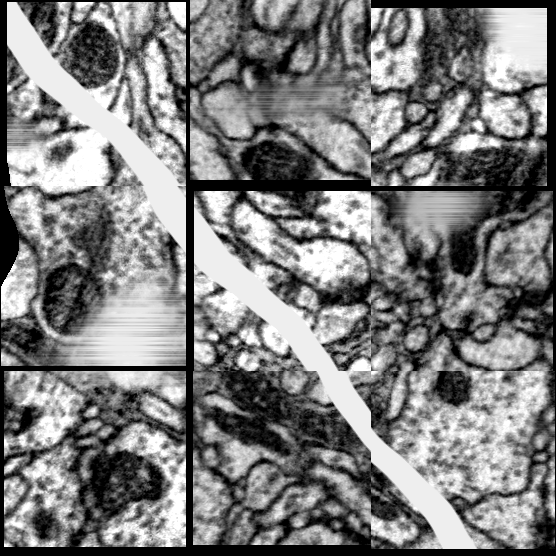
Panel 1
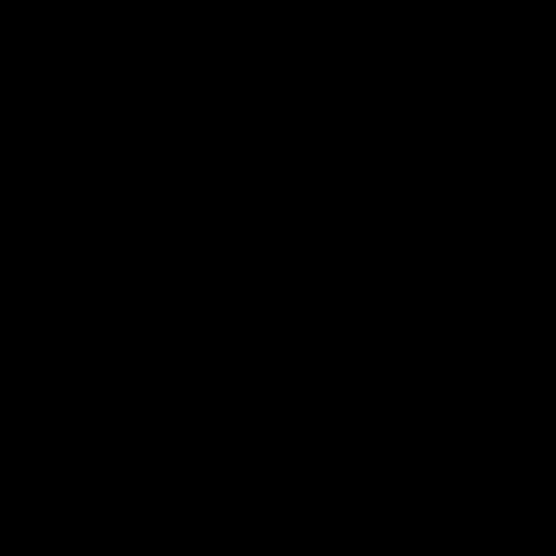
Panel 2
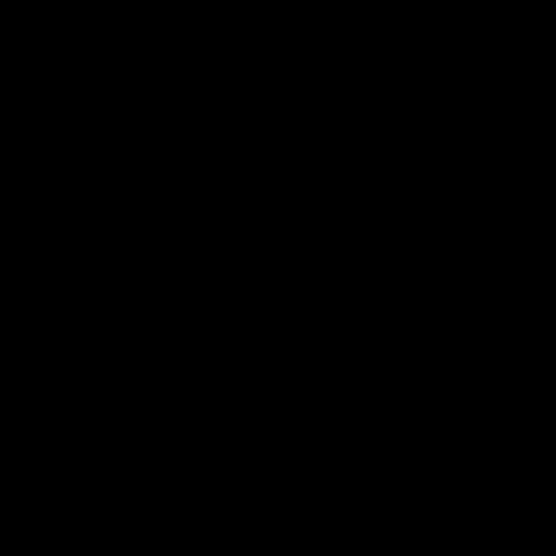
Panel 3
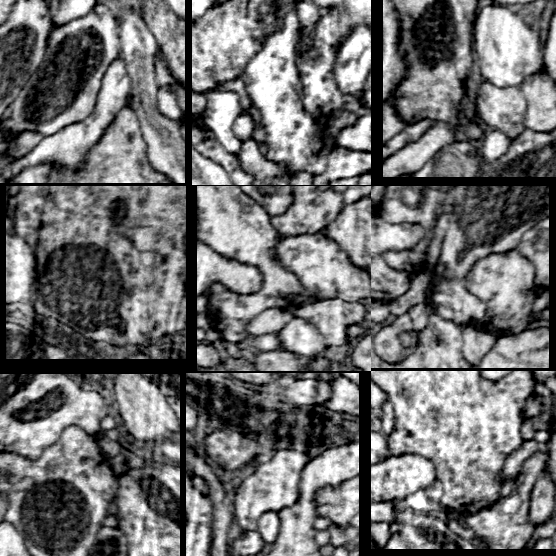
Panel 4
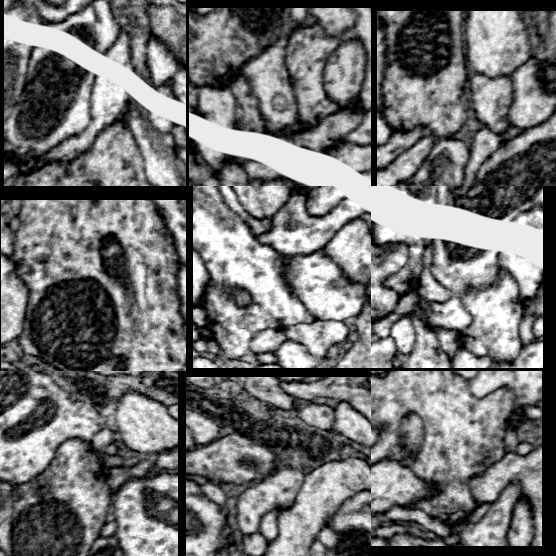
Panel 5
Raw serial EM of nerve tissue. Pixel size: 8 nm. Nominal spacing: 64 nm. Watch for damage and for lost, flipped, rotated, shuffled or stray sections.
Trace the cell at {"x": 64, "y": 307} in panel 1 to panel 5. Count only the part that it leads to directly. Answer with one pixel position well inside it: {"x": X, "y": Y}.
{"x": 101, "y": 269}

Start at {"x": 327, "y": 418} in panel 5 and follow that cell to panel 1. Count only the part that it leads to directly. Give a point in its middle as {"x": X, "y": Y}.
{"x": 295, "y": 380}

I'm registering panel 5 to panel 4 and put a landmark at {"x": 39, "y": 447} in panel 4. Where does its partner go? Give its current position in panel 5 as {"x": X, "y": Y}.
{"x": 30, "y": 466}

